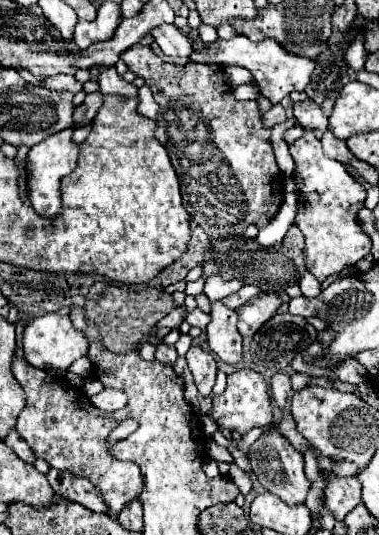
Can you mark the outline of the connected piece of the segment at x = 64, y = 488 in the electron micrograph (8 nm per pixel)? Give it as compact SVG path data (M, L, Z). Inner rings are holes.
M50 467L50 471L48 471L46 477L48 477L52 489L54 489L58 495L66 497L68 501L76 501L76 503L84 505L84 507L90 509L90 511L106 513L104 501L100 499L96 487L94 487L88 479L76 477L76 475L72 475L72 473L60 473L60 471L56 471L54 467Z

